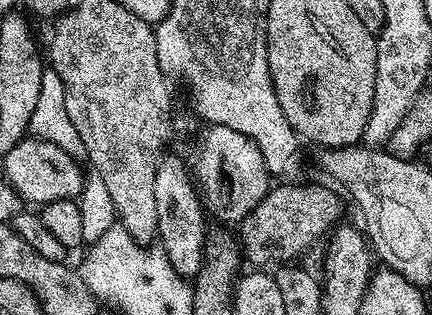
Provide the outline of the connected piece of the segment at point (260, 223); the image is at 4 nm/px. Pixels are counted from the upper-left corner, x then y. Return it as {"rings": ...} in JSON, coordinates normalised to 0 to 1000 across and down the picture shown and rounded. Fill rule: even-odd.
{"rings":[[[650,584],[623,610],[556,702],[553,771],[586,844],[650,844],[697,813],[743,746],[750,752],[792,695],[789,635],[743,584]]]}

